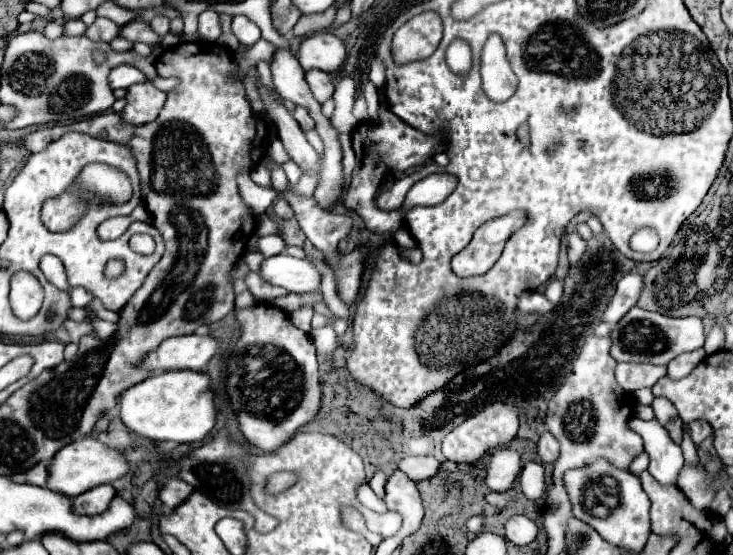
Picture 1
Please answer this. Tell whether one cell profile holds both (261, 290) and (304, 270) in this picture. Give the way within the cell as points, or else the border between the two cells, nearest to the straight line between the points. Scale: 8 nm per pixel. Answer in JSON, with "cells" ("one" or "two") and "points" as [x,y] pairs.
{"cells":"two","points":[[258,273],[258,275],[264,281],[267,281],[269,284],[272,284],[273,286],[283,287],[286,291],[288,291],[288,293]]}

